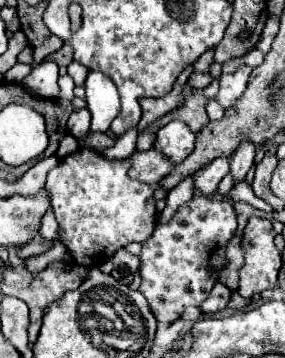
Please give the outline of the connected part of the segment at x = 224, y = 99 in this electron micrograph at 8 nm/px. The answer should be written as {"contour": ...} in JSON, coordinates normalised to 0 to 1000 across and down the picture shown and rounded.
{"contour":[[[839,182],[832,198],[818,204],[782,204],[768,215],[768,260],[747,271],[782,304],[804,304],[832,288],[832,277],[860,260],[867,226],[881,215],[888,187],[874,182]]]}

